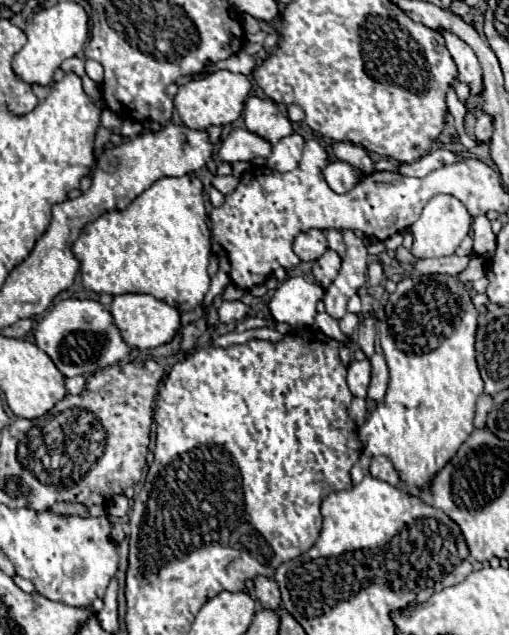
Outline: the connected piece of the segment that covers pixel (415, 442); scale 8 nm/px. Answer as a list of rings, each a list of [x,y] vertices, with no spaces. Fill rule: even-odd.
[[[438,274],[438,276],[410,276],[410,278],[400,280],[396,292],[390,294],[390,300],[386,304],[388,328],[384,328],[380,332],[380,344],[382,344],[382,350],[384,350],[384,356],[386,356],[386,362],[388,362],[388,368],[390,368],[388,392],[386,392],[384,400],[376,406],[376,410],[368,416],[368,420],[358,428],[358,436],[360,436],[360,442],[364,446],[366,456],[386,456],[386,458],[390,458],[396,472],[400,474],[400,480],[404,482],[404,490],[414,494],[414,496],[420,496],[424,500],[428,500],[432,496],[430,486],[432,486],[432,480],[436,478],[436,474],[456,456],[462,442],[474,430],[472,420],[474,420],[474,412],[476,412],[476,400],[484,390],[484,384],[482,384],[482,378],[480,378],[480,372],[478,372],[478,366],[476,366],[476,356],[474,356],[474,336],[476,336],[476,326],[478,326],[476,316],[478,316],[478,310],[474,308],[472,300],[468,296],[468,290],[462,284],[458,284],[452,276],[442,276],[442,274]]]

